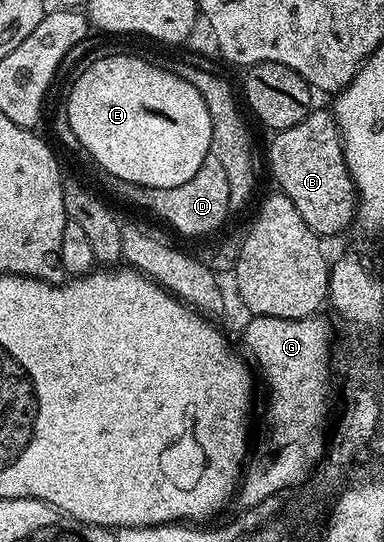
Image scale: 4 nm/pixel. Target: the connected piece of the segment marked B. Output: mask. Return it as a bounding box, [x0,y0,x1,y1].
[268,106,358,238]

